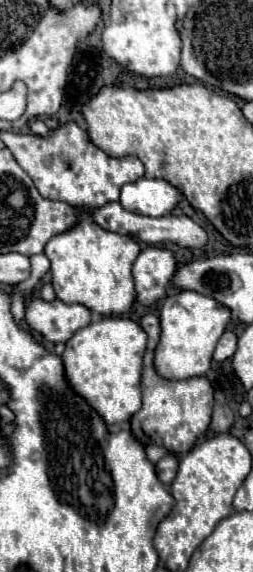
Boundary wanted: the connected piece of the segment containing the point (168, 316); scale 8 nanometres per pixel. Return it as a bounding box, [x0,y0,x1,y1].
[155,291,231,379]

